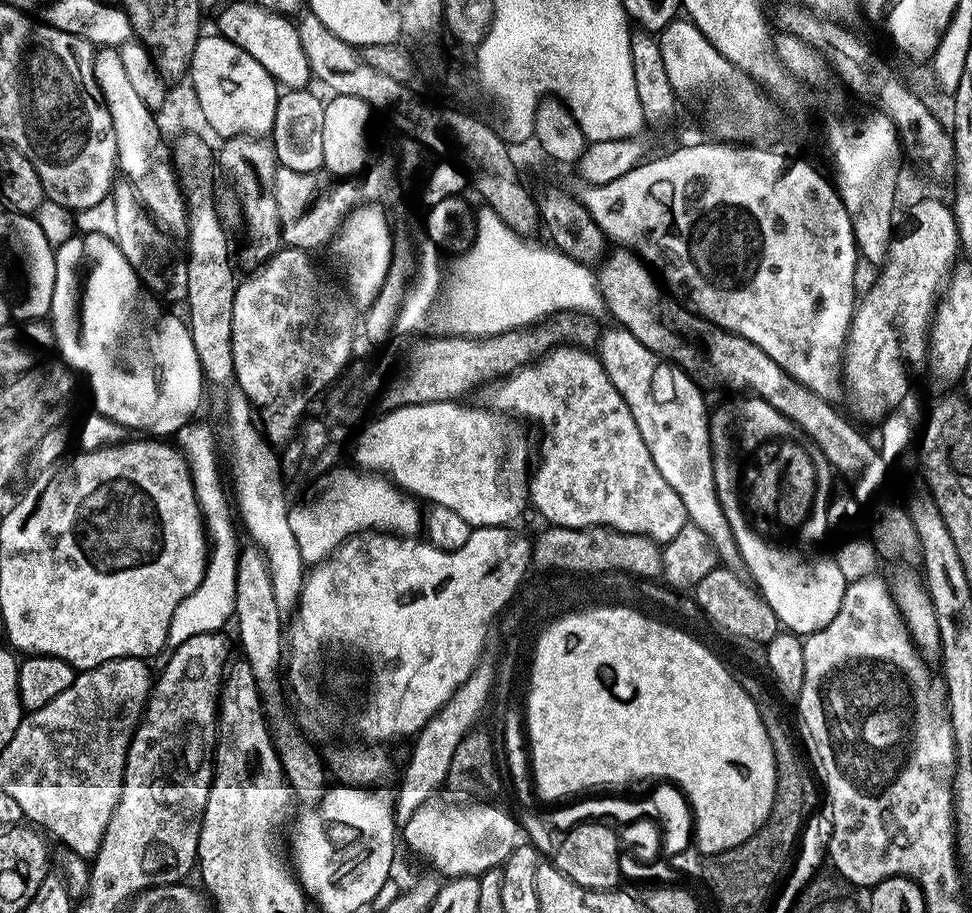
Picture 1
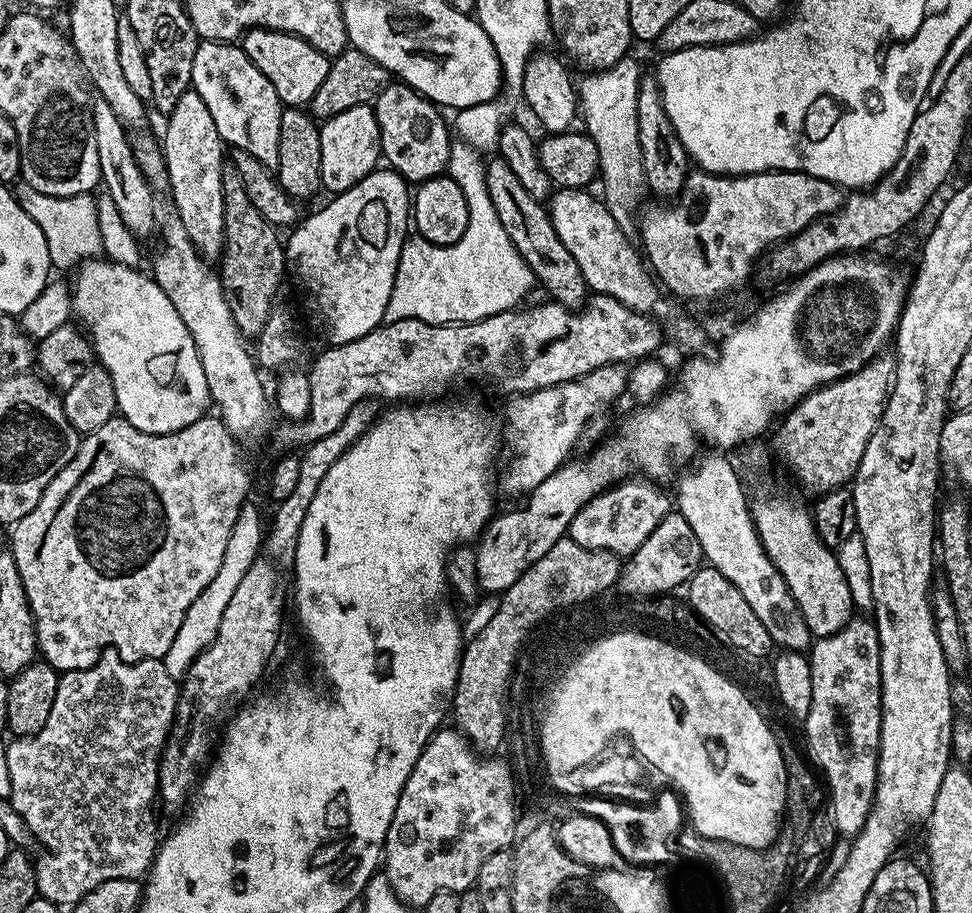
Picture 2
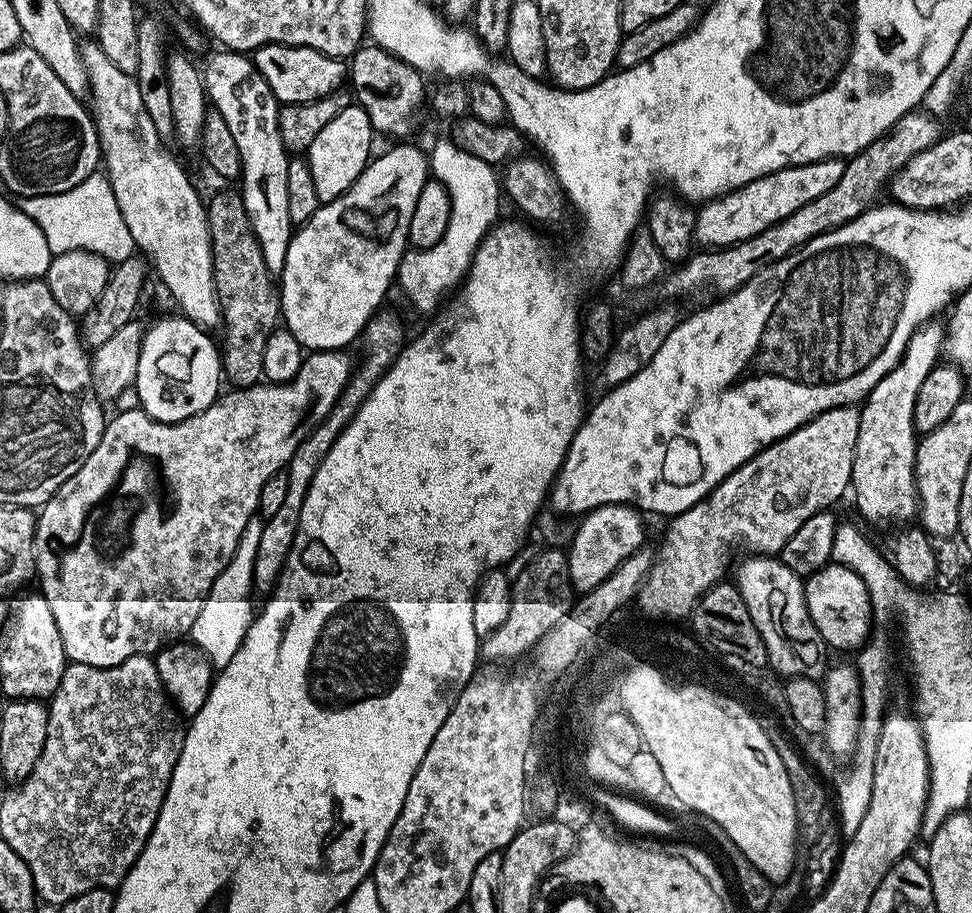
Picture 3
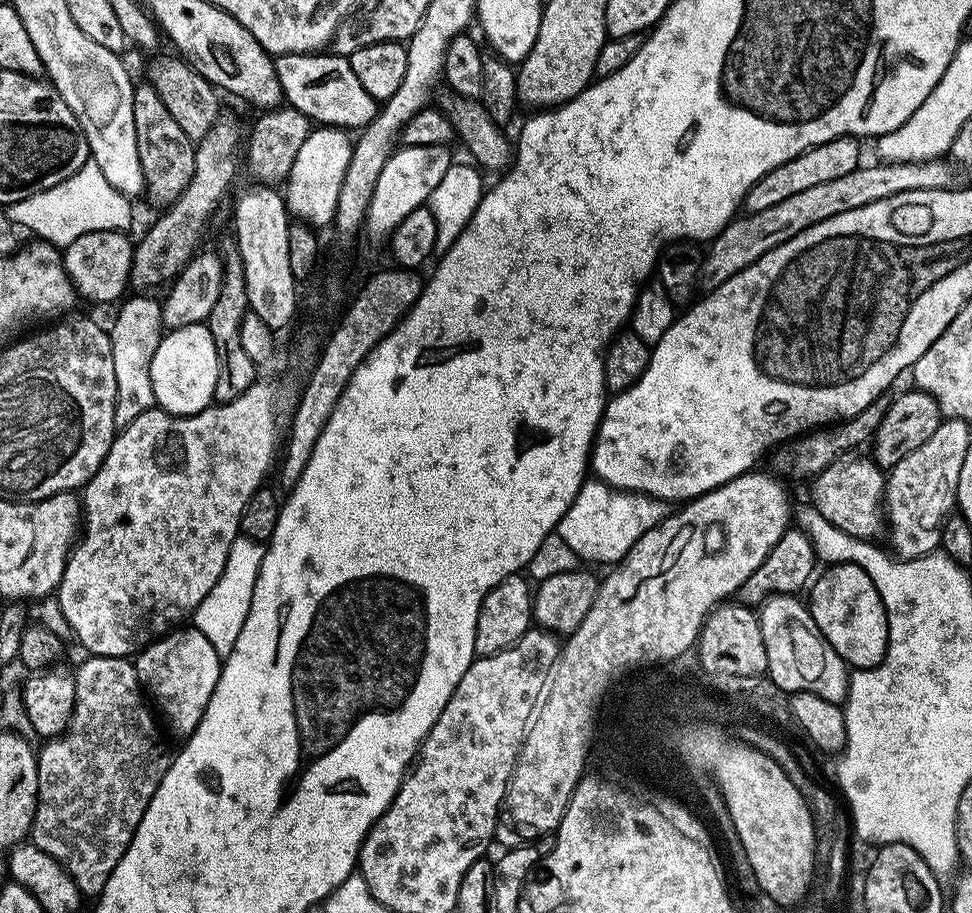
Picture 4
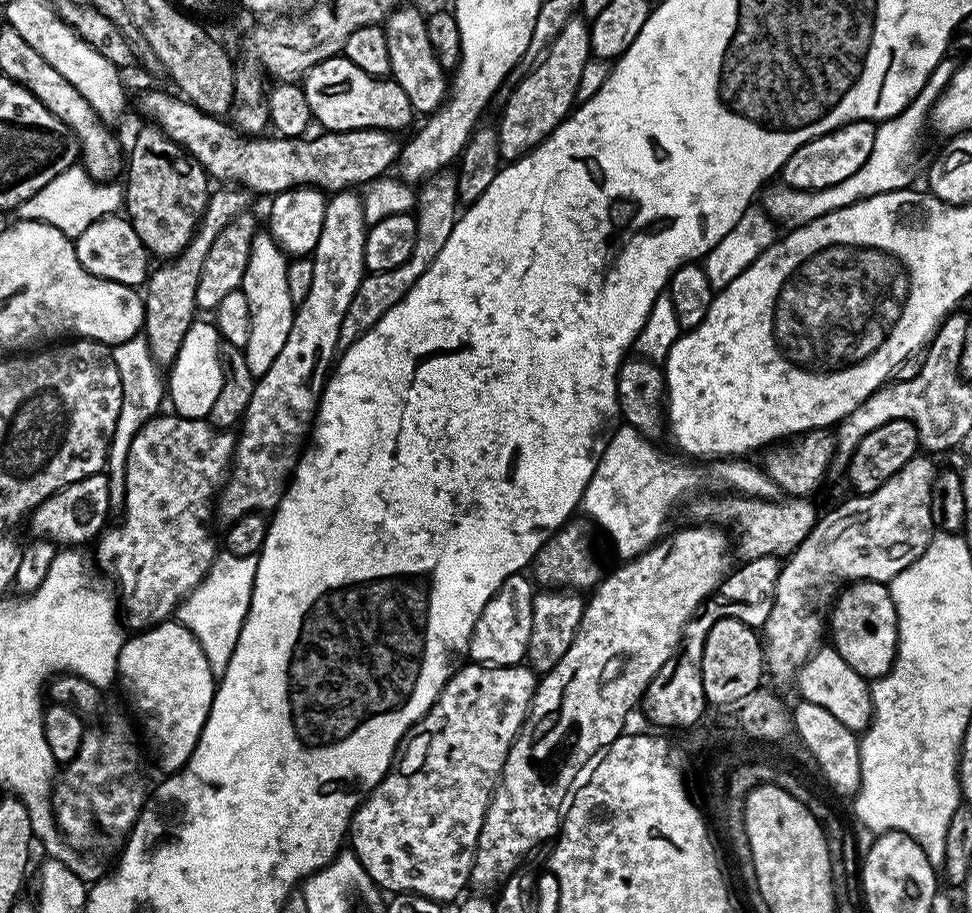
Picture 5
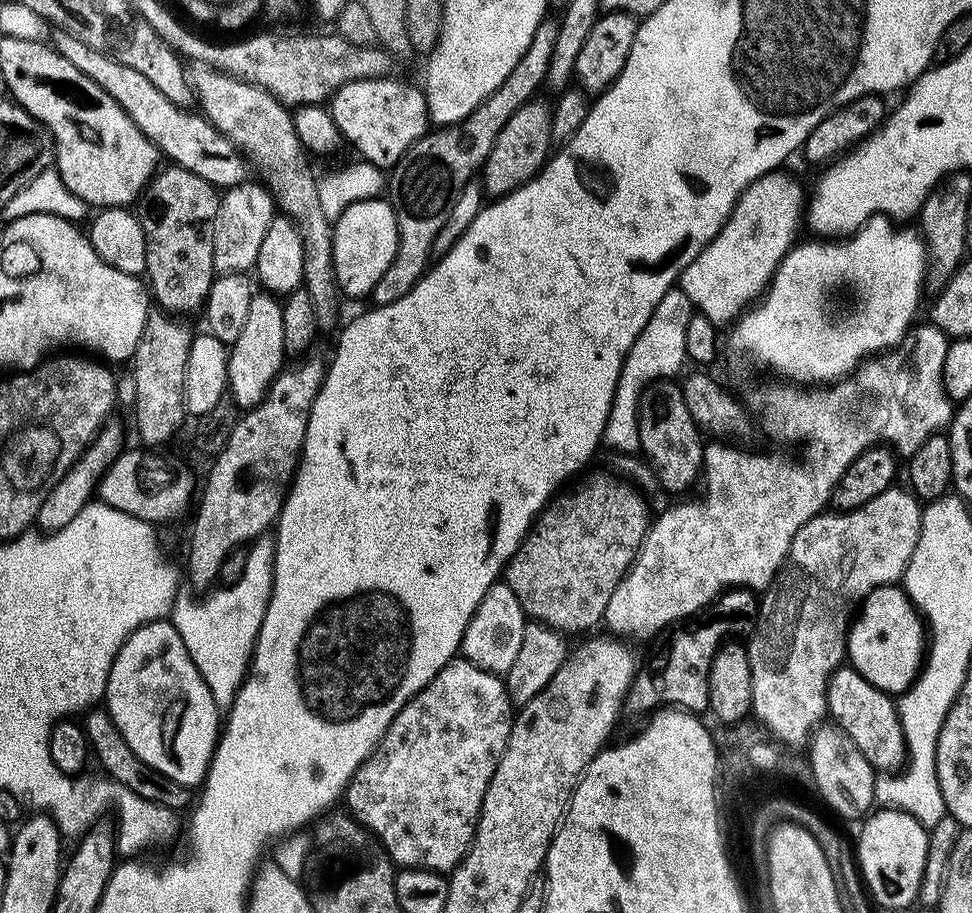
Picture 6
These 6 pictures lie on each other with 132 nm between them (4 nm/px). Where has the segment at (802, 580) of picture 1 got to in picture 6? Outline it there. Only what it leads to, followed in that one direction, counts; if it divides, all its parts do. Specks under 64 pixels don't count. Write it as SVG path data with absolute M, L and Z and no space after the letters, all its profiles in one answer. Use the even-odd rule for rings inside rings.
M887 584L881 588L875 588L860 605L858 615L853 619L852 627L848 630L847 663L855 668L858 674L862 674L862 678L866 678L866 682L870 682L875 688L880 688L889 694L899 694L916 683L916 677L920 675L925 655L926 625L912 601L904 593L903 587Z

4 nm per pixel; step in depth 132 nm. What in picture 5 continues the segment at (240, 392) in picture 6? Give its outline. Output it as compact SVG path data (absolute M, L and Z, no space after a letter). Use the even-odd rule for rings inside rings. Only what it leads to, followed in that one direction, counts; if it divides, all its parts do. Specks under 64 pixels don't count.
M264 230L257 231L250 246L250 260L246 262L246 274L240 283L247 299L250 318L249 337L243 348L244 357L246 366L250 366L250 374L257 378L266 374L266 370L270 370L271 364L274 363L274 358L278 358L278 353L282 351L286 337L290 335L290 326L294 322L296 310L290 300L289 287L286 284L289 261L289 257L276 245L276 240L272 235Z

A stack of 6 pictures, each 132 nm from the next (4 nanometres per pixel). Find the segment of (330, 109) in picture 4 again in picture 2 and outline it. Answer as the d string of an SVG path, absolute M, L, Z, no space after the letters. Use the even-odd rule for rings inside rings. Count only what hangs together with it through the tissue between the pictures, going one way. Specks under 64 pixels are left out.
M252 28L242 37L244 53L266 74L270 86L278 94L281 105L308 106L318 94L322 82L328 77L329 57L324 56L314 46L302 38L291 36L288 32L275 32L269 28Z

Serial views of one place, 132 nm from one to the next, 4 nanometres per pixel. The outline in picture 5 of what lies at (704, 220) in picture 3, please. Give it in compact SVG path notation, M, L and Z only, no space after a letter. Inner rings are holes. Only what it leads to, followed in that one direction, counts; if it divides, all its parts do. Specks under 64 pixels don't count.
M855 120L798 146L780 167L779 179L800 191L818 191L845 181L865 165L873 149L876 127L871 120Z

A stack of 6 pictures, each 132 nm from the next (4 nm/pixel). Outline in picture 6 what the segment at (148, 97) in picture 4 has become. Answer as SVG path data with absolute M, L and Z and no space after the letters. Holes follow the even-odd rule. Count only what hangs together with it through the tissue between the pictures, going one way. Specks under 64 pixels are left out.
M173 163L164 167L149 180L138 201L142 234L146 234L146 280L150 285L151 299L164 311L173 314L199 313L205 307L212 281L218 276L214 266L214 218L221 193L213 184L206 182L206 178L198 178L198 174L190 170Z

